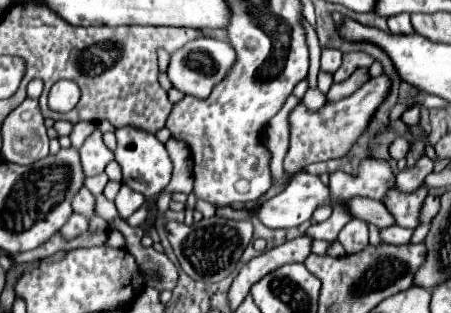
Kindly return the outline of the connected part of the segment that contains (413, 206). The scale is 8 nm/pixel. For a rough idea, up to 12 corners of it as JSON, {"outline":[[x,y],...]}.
{"outline":[[392,189],[384,197],[400,227],[416,229],[428,191]]}

